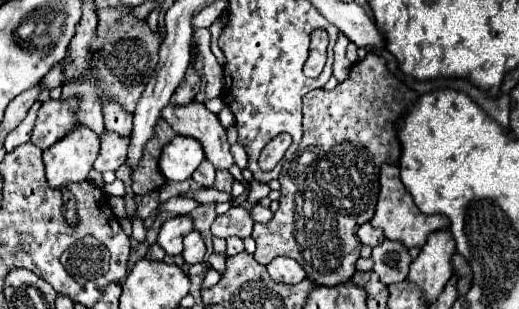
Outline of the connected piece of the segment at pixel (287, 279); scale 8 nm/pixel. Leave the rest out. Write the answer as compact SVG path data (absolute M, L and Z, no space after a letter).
M284 256L274 258L266 268L268 268L270 278L282 284L298 284L300 280L306 278L306 272L302 270L302 266L296 260L290 260Z

